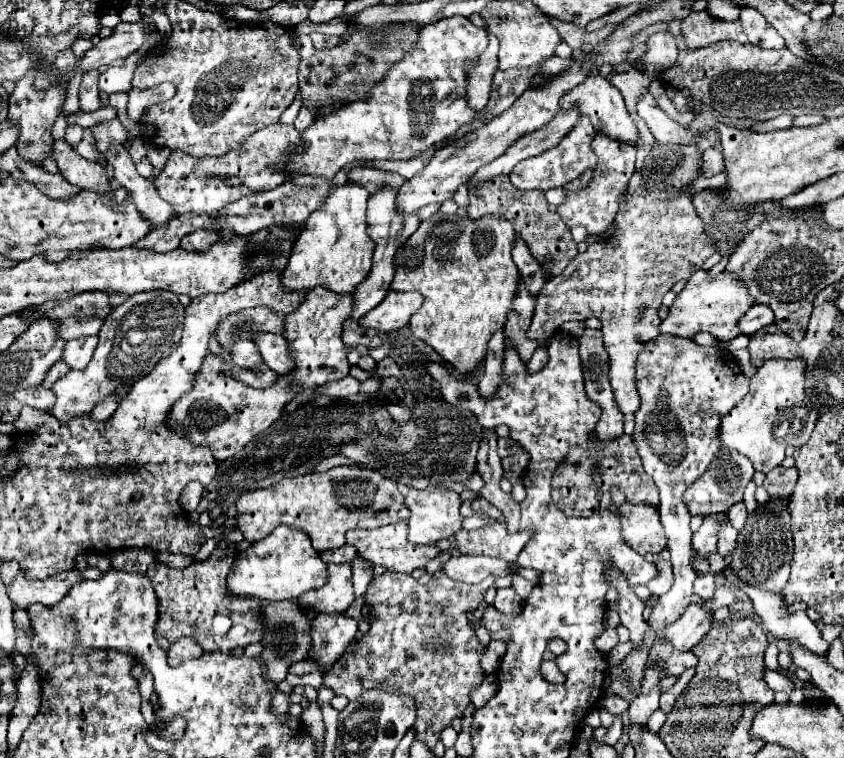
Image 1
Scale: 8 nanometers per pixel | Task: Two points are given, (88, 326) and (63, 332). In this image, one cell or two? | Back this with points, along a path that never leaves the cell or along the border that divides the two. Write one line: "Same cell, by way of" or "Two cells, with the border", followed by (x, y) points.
Same cell, by way of (75, 328)

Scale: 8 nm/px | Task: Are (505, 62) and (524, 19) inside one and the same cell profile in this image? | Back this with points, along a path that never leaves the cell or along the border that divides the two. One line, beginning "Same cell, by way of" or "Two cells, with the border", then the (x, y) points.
Same cell, by way of (516, 40)

